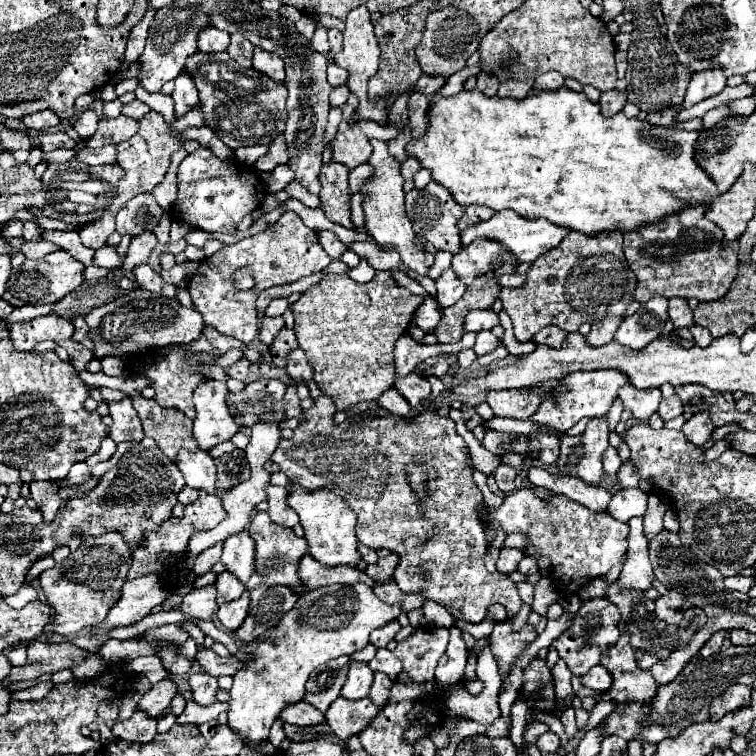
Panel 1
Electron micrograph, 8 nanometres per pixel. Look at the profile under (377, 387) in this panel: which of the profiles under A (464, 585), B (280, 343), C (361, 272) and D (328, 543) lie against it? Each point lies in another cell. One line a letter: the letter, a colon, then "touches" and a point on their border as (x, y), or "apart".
A: touches (331, 400)
B: touches (296, 337)
C: touches (359, 281)
D: apart

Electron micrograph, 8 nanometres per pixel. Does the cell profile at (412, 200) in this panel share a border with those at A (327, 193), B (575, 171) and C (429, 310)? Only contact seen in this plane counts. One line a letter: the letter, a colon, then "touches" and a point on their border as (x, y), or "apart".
A: apart
B: touches (449, 192)
C: apart

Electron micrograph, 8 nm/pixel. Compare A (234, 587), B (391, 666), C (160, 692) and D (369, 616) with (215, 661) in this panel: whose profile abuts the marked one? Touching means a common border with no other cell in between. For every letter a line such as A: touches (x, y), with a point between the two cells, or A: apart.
A: apart
B: apart
C: apart
D: touches (239, 669)

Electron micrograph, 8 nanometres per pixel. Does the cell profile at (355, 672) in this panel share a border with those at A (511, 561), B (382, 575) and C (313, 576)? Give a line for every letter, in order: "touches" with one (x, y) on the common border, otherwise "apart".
A: apart
B: apart
C: apart

